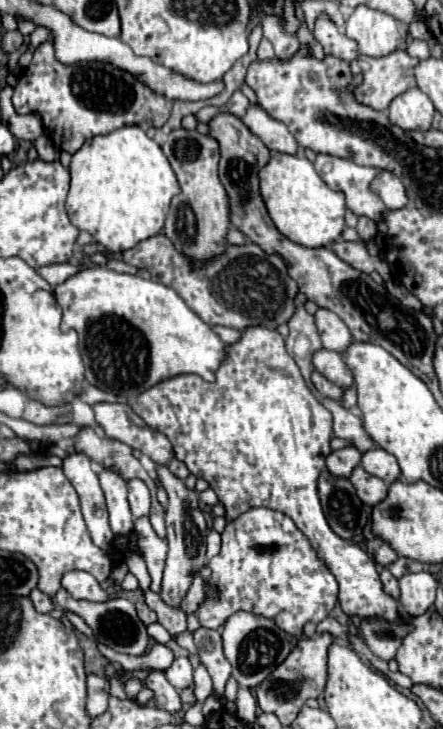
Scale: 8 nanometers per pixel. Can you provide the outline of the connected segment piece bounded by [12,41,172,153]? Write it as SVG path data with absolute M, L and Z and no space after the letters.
M50 41L36 47L30 67L20 75L14 87L12 103L18 113L38 111L54 147L68 153L76 153L82 143L94 135L104 135L124 125L140 125L142 113L148 113L152 127L162 127L172 109L170 99L150 91L136 75L112 63L74 63L74 67L58 63Z

